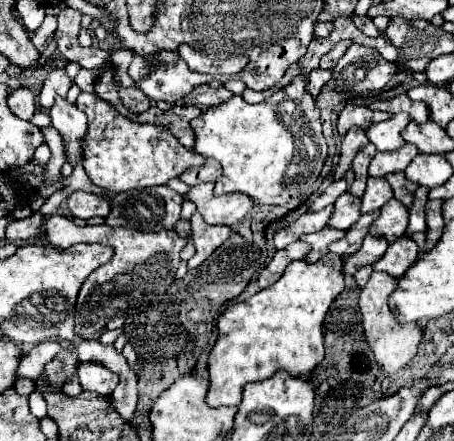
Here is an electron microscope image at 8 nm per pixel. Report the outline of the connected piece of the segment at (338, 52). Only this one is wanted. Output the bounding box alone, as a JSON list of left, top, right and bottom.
[319,41,351,69]

